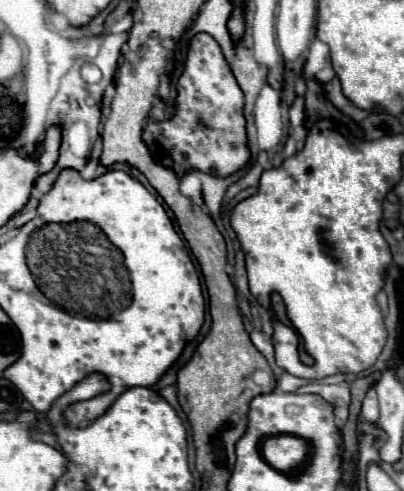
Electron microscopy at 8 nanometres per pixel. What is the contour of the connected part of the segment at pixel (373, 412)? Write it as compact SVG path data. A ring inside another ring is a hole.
M370 388L362 400L362 418L368 422L378 420L378 400L376 400L376 390Z

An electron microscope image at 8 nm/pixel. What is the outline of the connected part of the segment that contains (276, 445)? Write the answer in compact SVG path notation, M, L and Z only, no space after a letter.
M280 434L266 438L262 442L262 456L264 460L276 468L278 472L290 474L296 472L308 458L308 442L304 438L292 434Z

